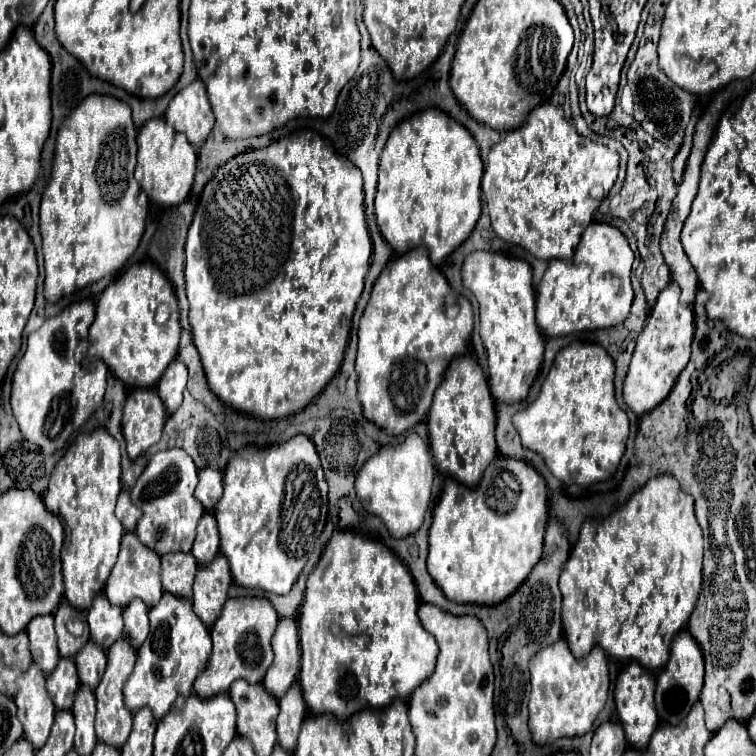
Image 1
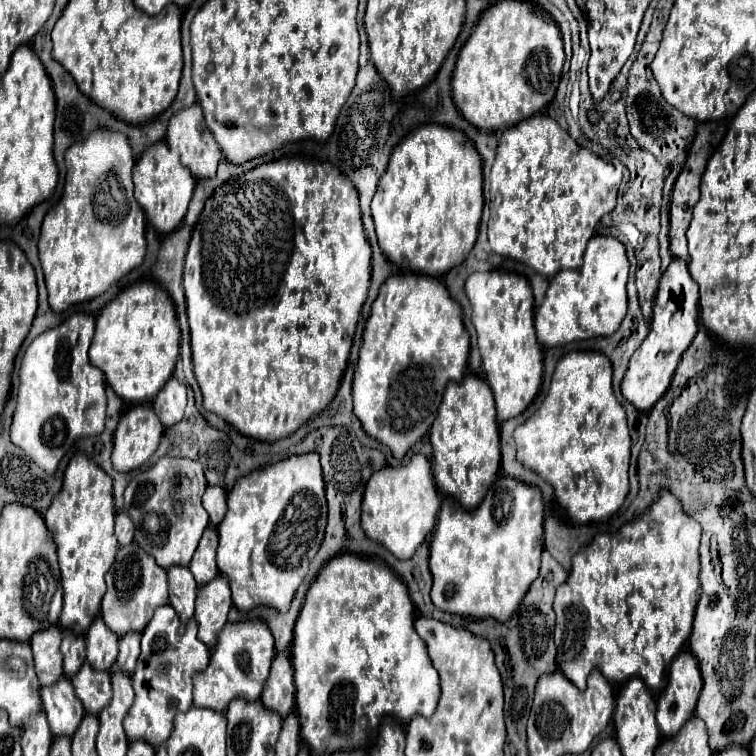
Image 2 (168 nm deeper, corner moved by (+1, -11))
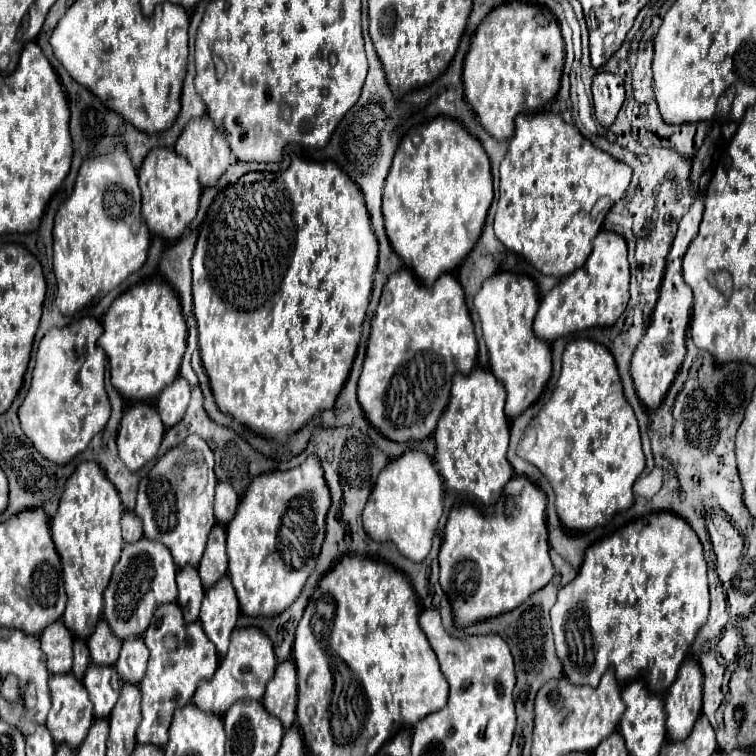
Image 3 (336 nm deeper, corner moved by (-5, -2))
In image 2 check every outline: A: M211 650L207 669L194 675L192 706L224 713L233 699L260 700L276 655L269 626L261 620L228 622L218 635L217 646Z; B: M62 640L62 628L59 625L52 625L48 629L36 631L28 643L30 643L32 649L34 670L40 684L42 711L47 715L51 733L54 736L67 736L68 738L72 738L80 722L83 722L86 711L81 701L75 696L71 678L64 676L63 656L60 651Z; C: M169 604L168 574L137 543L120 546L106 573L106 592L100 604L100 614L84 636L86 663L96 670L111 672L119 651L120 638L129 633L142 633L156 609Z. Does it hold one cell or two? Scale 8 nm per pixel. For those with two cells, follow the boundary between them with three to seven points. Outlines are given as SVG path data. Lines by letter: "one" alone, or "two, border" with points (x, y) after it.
A: one
B: two, border (63, 676), (51, 684), (40, 686)
C: two, border (100, 615), (102, 620), (120, 637)

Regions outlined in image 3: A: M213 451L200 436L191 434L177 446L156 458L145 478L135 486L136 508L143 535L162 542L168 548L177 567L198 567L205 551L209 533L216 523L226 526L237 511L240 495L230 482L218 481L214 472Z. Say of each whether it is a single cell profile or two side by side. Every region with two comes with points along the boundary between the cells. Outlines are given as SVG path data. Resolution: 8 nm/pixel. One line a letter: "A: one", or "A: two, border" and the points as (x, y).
A: two, border (217, 480), (212, 501), (216, 522)

